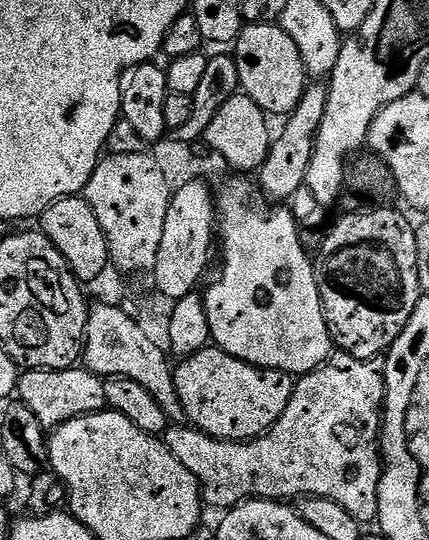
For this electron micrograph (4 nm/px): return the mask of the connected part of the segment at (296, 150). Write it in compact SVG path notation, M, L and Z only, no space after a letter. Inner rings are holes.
M322 82L307 83L306 92L293 112L285 117L282 129L271 139L266 161L257 169L258 184L270 202L288 202L300 190L300 182L304 182L304 174L308 174L308 166L312 162L314 140L318 137L318 127L324 118L324 106L328 106L327 85Z

